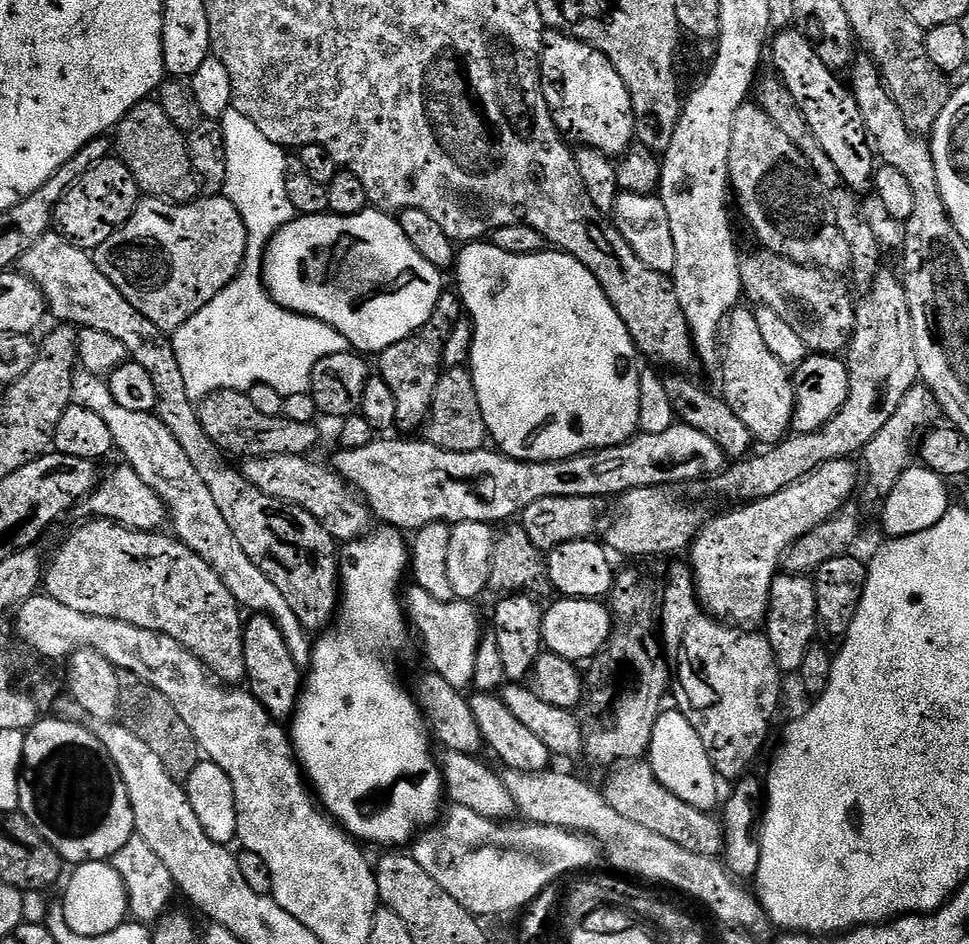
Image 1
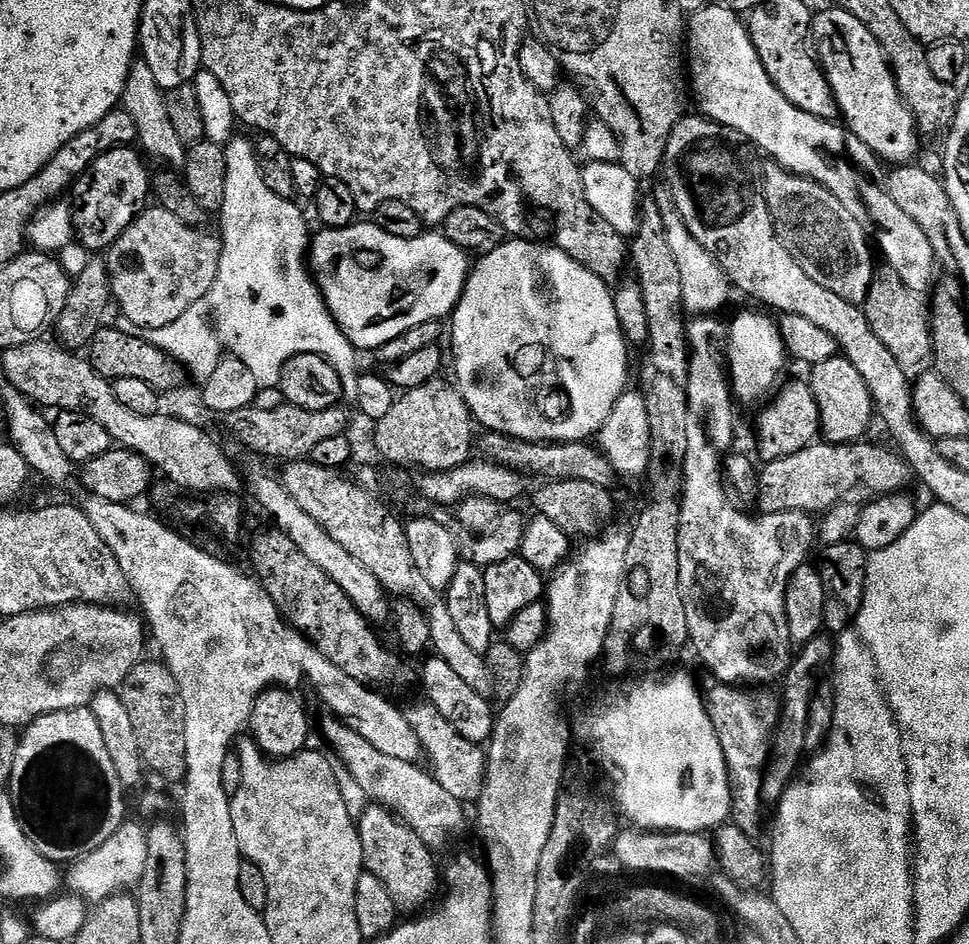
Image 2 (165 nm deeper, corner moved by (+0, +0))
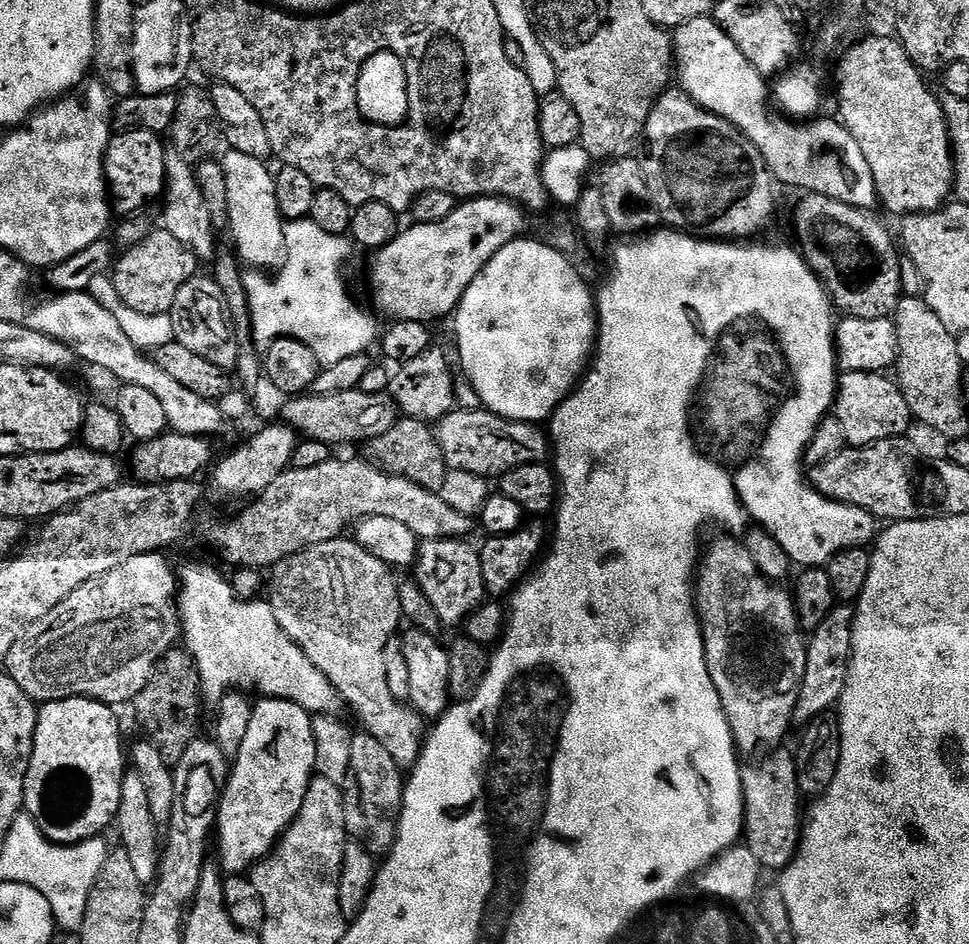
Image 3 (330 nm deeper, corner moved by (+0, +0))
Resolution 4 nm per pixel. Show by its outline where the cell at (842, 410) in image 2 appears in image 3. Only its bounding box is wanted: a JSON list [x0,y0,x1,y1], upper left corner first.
[834,372,913,448]

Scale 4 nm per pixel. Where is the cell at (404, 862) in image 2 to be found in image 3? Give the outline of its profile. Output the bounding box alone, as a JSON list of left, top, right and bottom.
[342,734,405,858]

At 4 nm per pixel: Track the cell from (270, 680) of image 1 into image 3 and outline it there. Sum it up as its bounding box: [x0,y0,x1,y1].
[214,699,315,876]

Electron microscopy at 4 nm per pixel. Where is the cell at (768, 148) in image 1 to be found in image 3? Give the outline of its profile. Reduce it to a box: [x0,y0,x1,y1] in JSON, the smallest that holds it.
[792,194,902,318]

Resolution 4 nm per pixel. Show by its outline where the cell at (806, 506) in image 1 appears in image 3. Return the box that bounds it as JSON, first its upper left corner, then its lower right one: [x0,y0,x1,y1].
[694,538,808,753]

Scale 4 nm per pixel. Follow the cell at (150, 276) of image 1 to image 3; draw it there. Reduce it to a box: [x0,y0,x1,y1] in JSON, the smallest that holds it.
[111,230,197,316]

